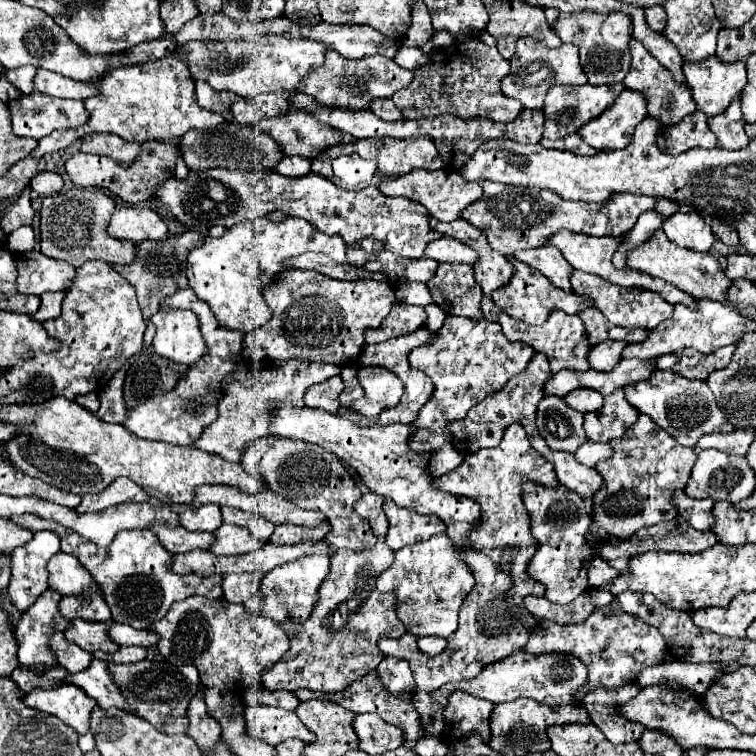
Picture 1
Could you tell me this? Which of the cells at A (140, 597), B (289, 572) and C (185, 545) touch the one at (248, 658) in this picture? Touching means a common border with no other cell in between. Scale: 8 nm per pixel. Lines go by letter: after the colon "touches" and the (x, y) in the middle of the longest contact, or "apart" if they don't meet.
A: touches (179, 601)
B: touches (261, 615)
C: apart

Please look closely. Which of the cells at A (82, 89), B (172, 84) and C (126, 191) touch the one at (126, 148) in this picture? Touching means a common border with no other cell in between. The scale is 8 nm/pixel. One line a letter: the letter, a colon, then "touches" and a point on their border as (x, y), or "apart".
A: apart
B: touches (113, 133)
C: touches (112, 157)

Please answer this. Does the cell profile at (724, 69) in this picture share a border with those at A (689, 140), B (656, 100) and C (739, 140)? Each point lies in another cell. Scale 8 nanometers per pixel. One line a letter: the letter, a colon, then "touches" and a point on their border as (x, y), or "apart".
A: touches (702, 111)
B: touches (692, 95)
C: touches (725, 109)

